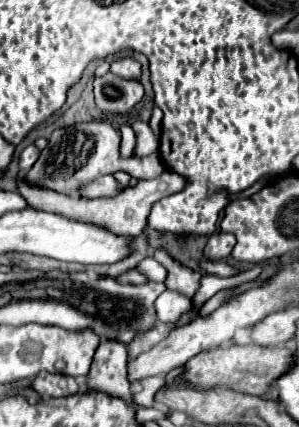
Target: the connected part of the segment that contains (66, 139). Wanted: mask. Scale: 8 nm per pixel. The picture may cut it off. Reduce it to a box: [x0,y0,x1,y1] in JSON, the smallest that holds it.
[27,121,165,195]

